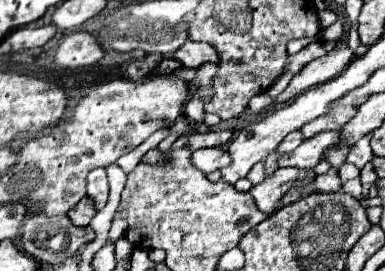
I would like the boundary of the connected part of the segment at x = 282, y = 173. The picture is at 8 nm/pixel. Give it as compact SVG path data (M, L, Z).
M278 168L272 176L266 176L260 184L252 186L250 194L256 202L256 206L262 212L274 212L278 210L280 198L292 188L292 186L304 186L306 182L312 182L314 174L312 170L294 170L294 168Z

